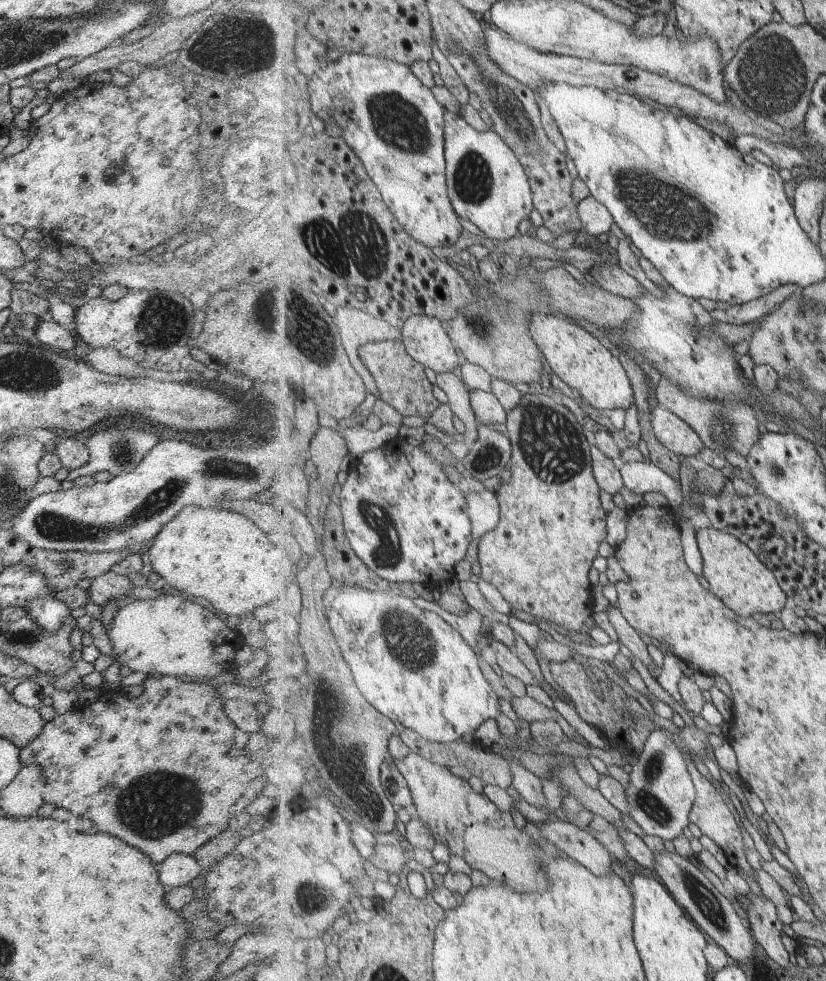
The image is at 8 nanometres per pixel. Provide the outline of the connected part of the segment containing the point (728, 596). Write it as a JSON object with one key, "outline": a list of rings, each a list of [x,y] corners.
{"outline":[[[709,526],[698,532],[697,544],[703,560],[703,576],[710,590],[739,616],[756,618],[769,612],[780,612],[786,607],[787,593],[781,588],[775,574],[745,542]]]}

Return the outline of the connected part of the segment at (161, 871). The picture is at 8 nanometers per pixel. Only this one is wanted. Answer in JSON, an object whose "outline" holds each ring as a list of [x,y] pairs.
{"outline":[[[175,853],[169,855],[158,865],[158,881],[166,890],[191,884],[200,875],[201,867],[192,855]]]}

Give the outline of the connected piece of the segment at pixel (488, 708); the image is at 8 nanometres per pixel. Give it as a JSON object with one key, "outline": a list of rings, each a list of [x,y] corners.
{"outline":[[[342,586],[341,589],[329,588],[329,594],[327,594],[327,600],[325,600],[325,606],[327,606],[327,616],[329,616],[329,622],[331,622],[331,628],[343,648],[343,654],[349,662],[349,666],[354,672],[354,679],[364,694],[364,697],[371,703],[375,708],[378,708],[385,716],[388,716],[395,722],[400,722],[403,726],[411,728],[414,732],[418,733],[424,739],[430,742],[455,742],[455,740],[461,740],[465,734],[473,734],[483,722],[487,720],[497,720],[501,710],[499,709],[499,695],[493,690],[493,685],[487,682],[487,678],[483,676],[483,670],[479,666],[477,661],[477,654],[475,649],[463,638],[460,632],[457,632],[449,622],[443,620],[442,616],[419,608],[413,597],[407,597],[398,595],[397,592],[385,592],[385,591],[372,591],[367,590],[358,586]]]}

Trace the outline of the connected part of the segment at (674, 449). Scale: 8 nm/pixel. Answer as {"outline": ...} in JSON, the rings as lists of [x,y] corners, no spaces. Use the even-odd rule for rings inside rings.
{"outline":[[[664,406],[651,411],[651,426],[660,442],[675,456],[697,456],[705,444],[701,436]]]}

